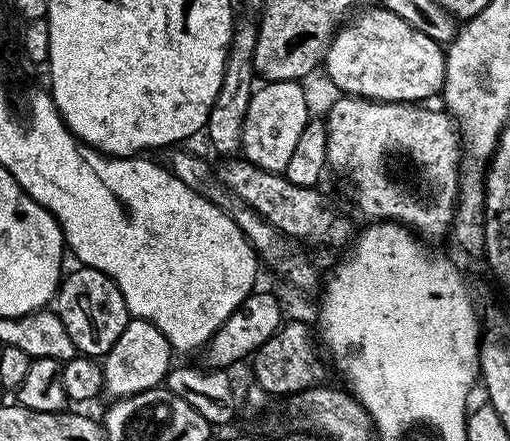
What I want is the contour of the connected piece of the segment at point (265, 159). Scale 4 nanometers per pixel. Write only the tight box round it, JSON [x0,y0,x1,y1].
[241,81,312,173]

